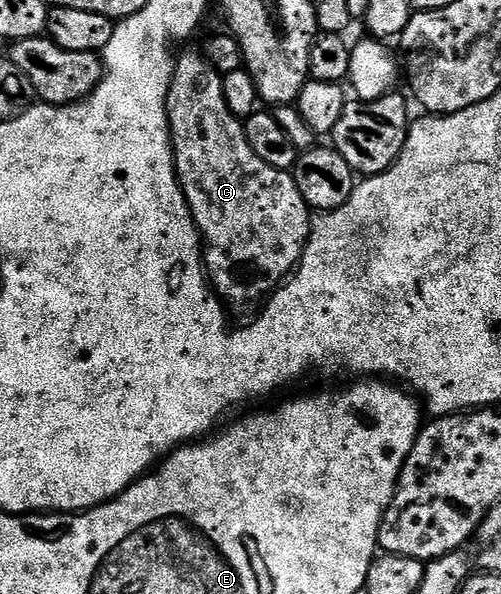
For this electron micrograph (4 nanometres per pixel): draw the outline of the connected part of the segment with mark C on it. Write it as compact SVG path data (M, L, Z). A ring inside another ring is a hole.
M201 51L186 52L177 57L174 65L174 77L168 90L166 99L166 117L170 123L170 145L174 147L174 172L178 176L178 184L182 187L184 198L190 207L194 224L198 227L198 235L204 241L204 267L206 275L217 295L227 305L254 304L265 301L293 273L294 269L302 262L302 255L306 249L306 241L310 238L310 225L312 223L312 210L304 202L300 190L296 186L290 172L282 172L276 166L268 166L252 146L248 146L245 123L228 110L228 102L224 102L224 86L222 85L223 73L218 72Z

